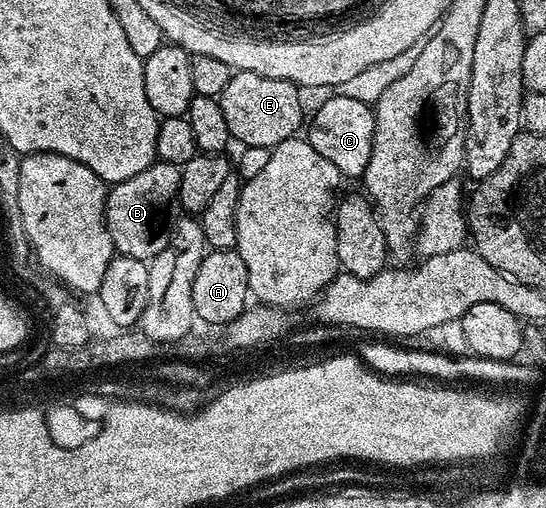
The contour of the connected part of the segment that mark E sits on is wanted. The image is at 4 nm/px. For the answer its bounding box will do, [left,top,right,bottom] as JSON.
[216,71,302,147]

